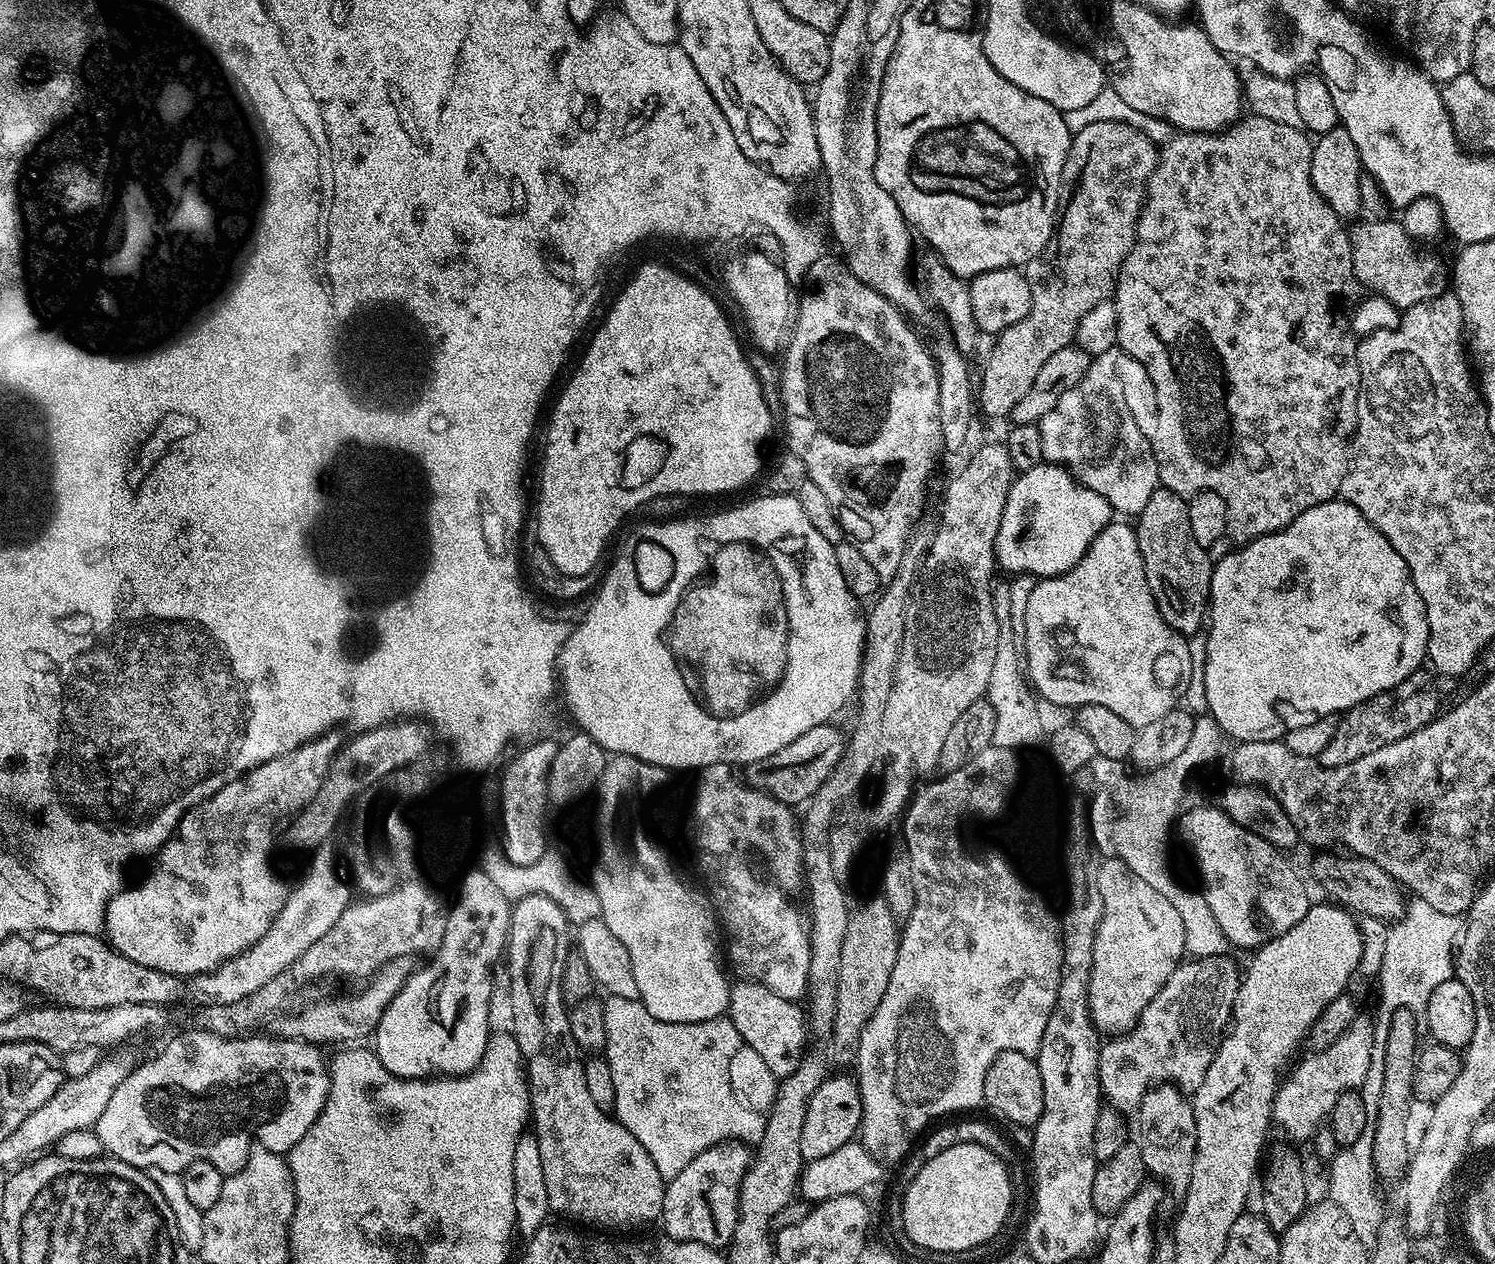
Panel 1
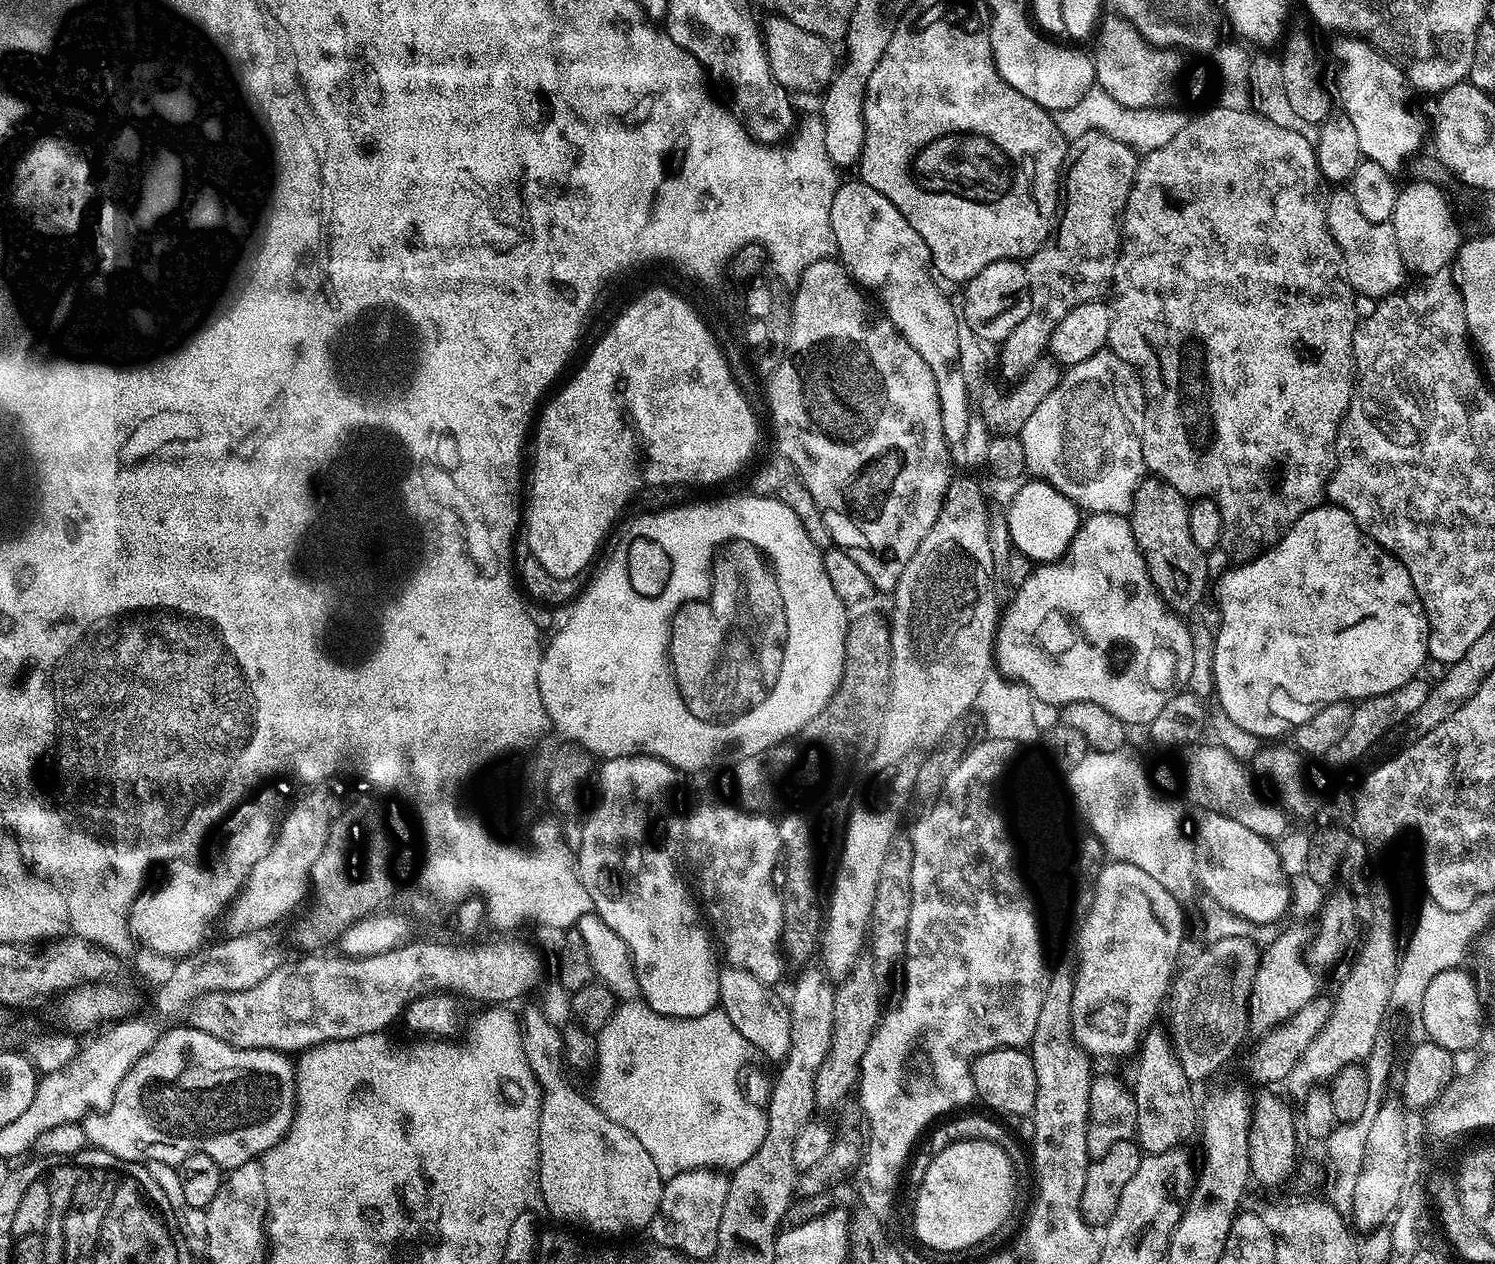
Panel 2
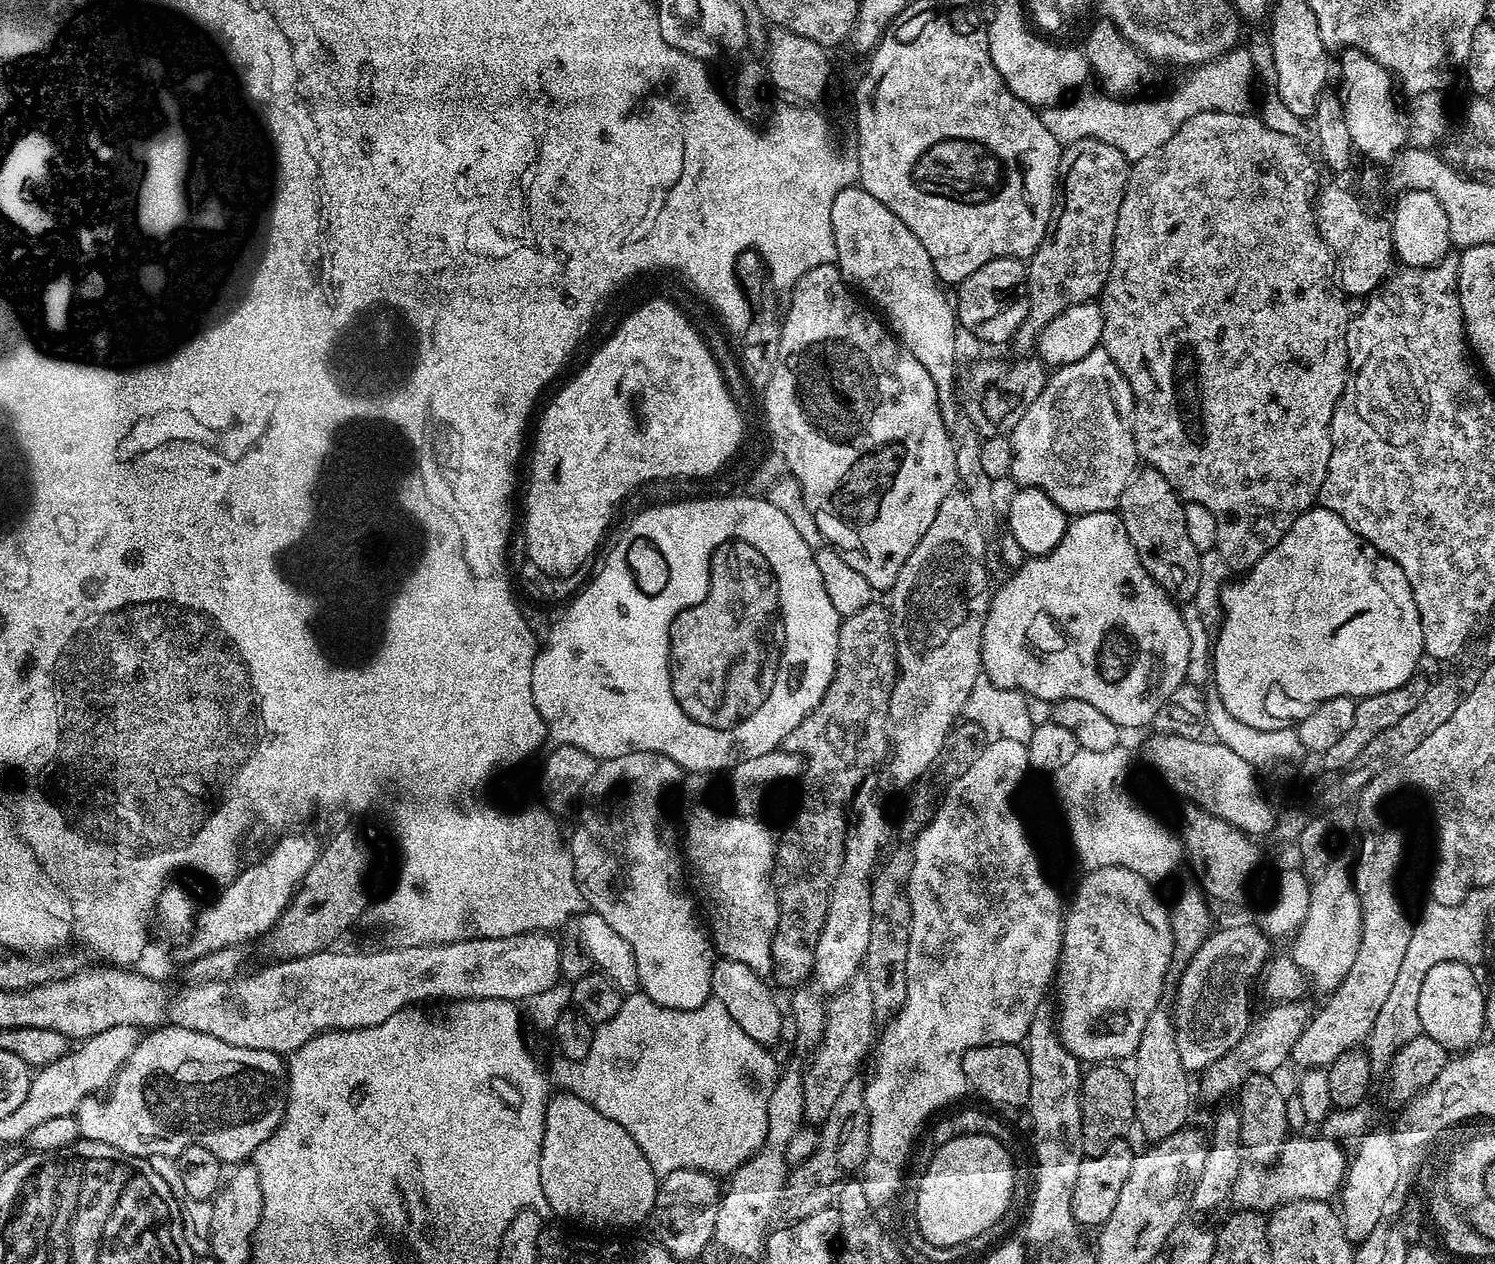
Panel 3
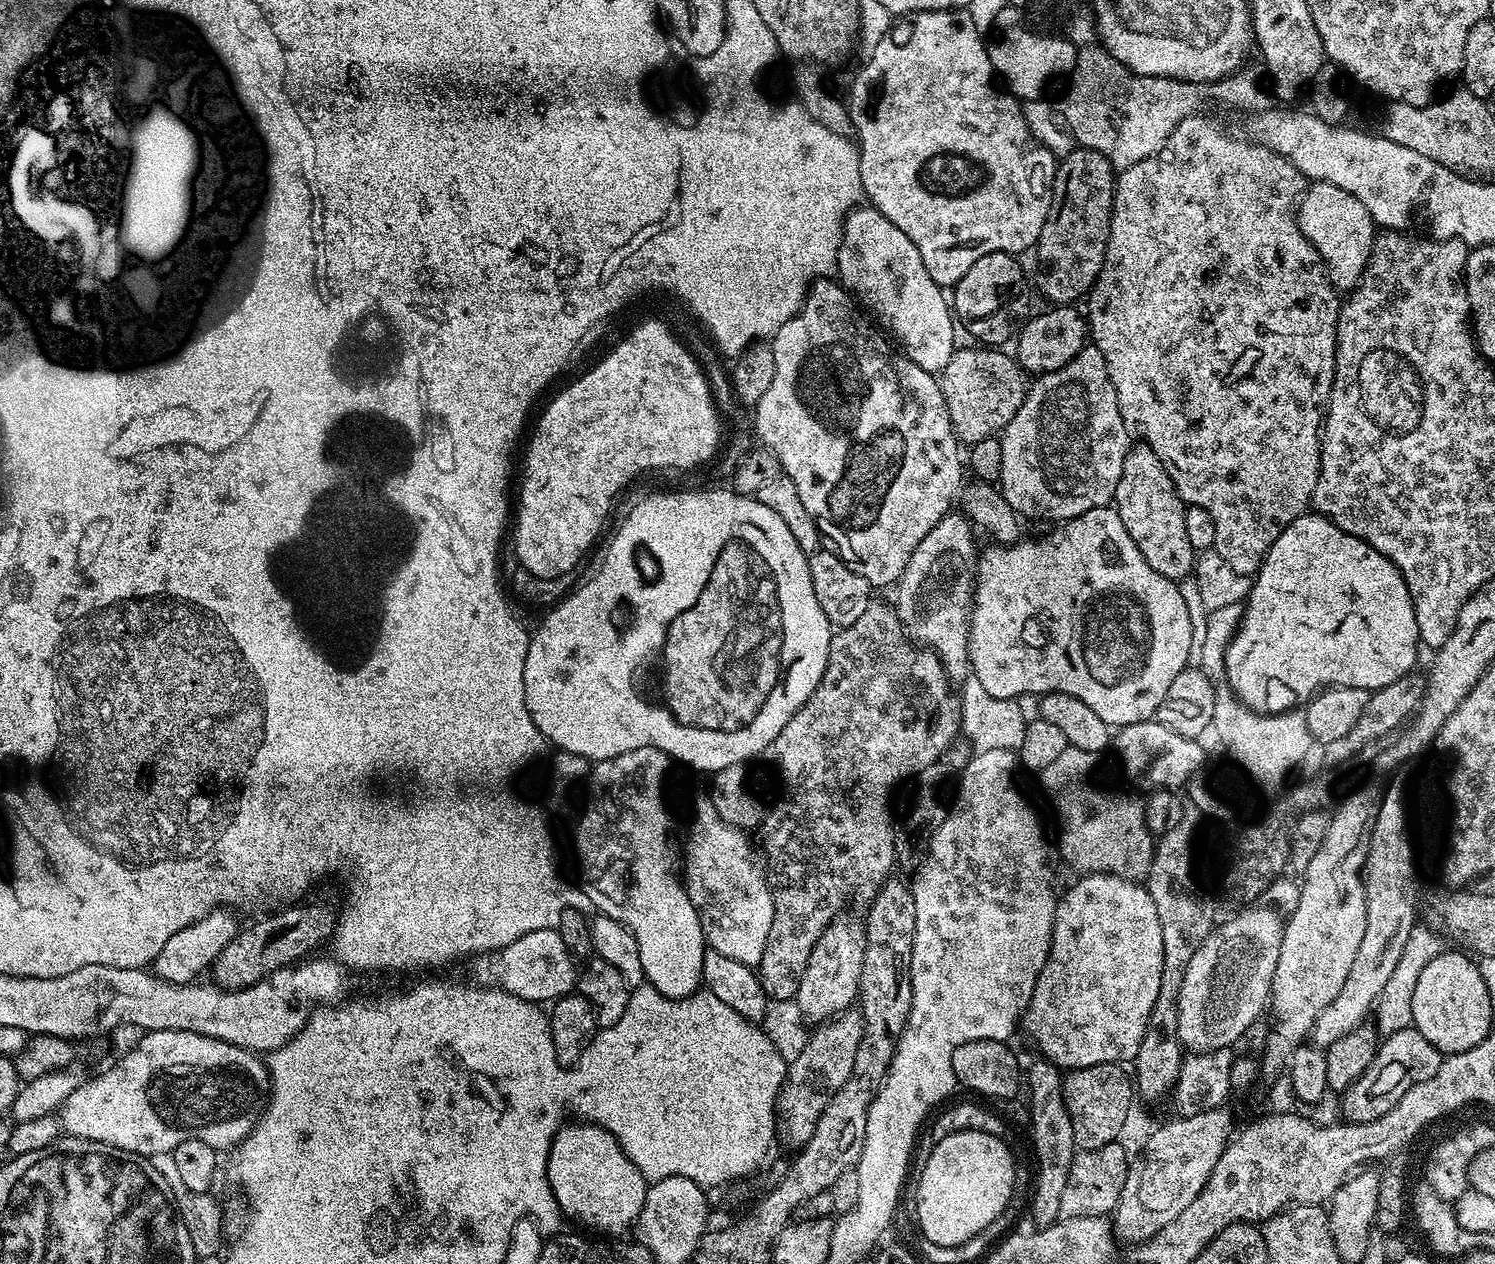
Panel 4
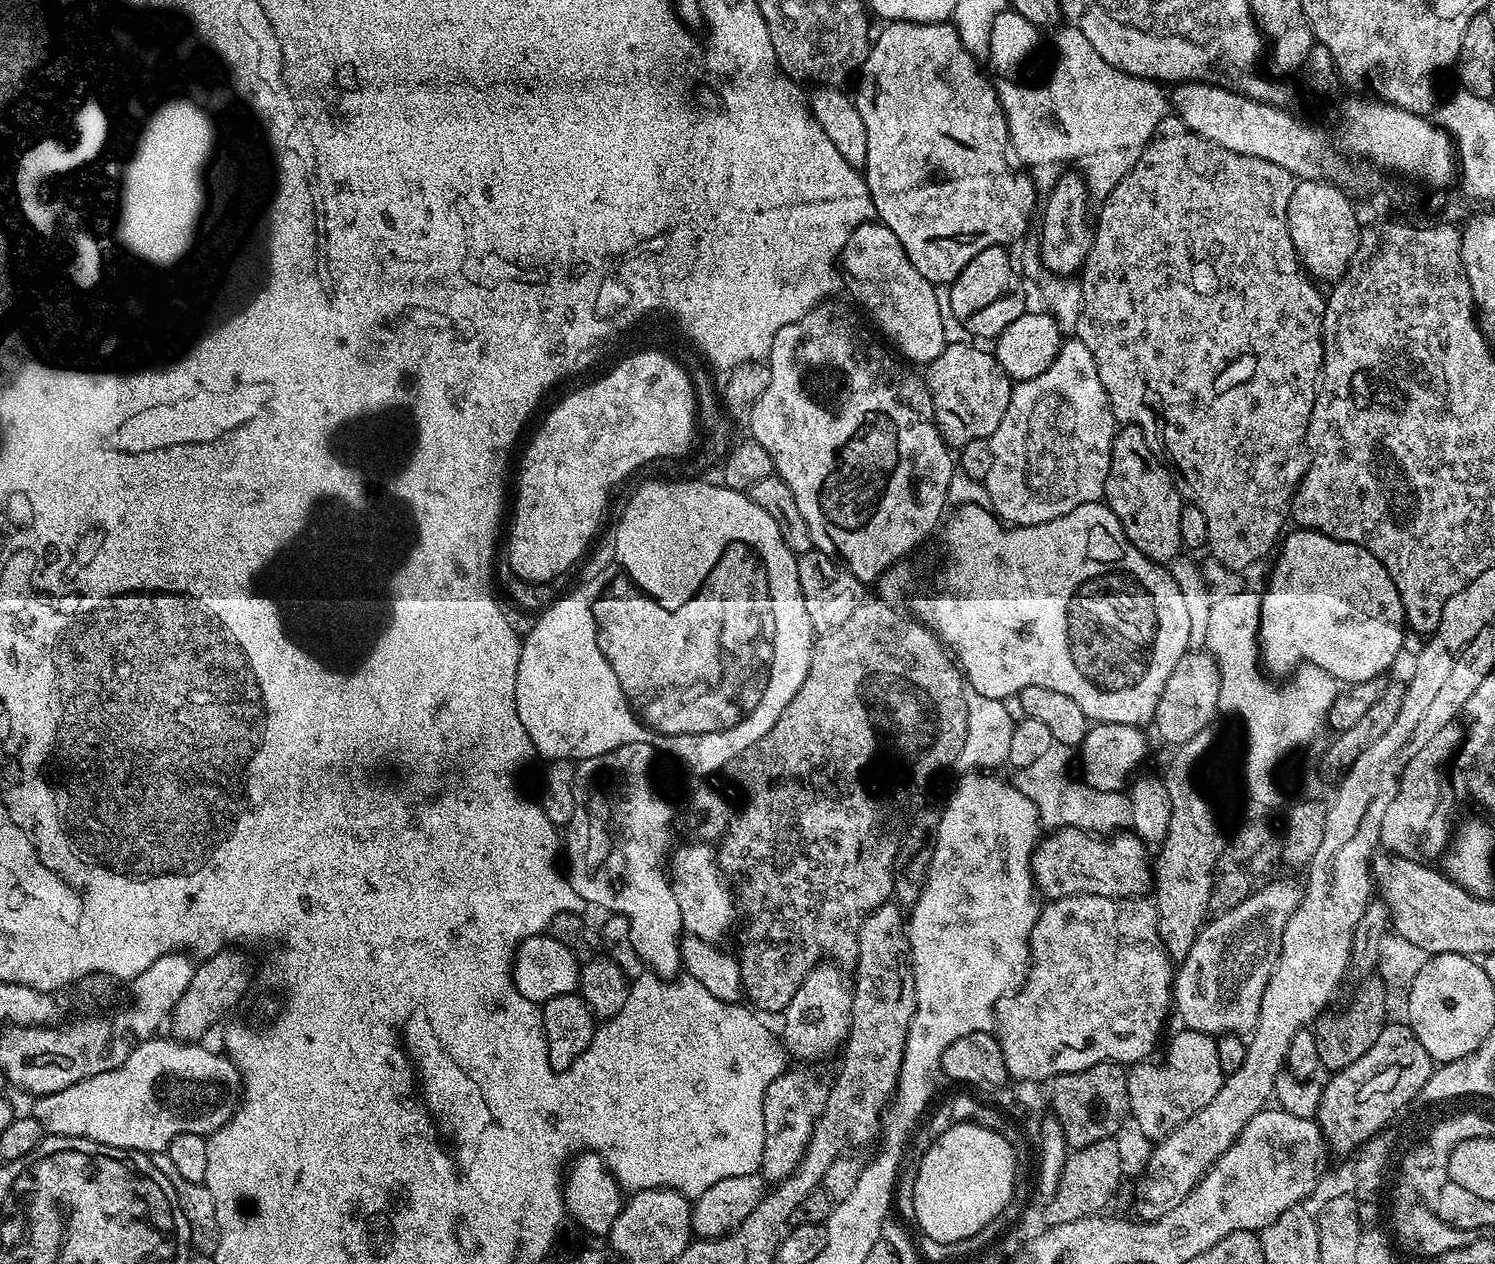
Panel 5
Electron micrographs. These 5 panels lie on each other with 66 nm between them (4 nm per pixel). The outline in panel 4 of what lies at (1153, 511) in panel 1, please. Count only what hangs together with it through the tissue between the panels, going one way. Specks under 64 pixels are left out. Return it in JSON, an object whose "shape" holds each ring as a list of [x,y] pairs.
{"shape":[[[1146,444],[1146,450],[1134,450],[1134,454],[1130,454],[1130,462],[1125,462],[1125,465],[1126,474],[1118,478],[1114,507],[1116,513],[1122,518],[1122,526],[1126,526],[1126,534],[1134,538],[1134,546],[1138,546],[1142,558],[1146,558],[1146,562],[1150,562],[1150,566],[1154,566],[1158,574],[1177,582],[1183,581],[1183,576],[1191,577],[1197,553],[1190,546],[1186,505],[1176,492],[1172,475],[1168,473],[1158,454],[1154,454],[1154,450],[1148,444]]]}

